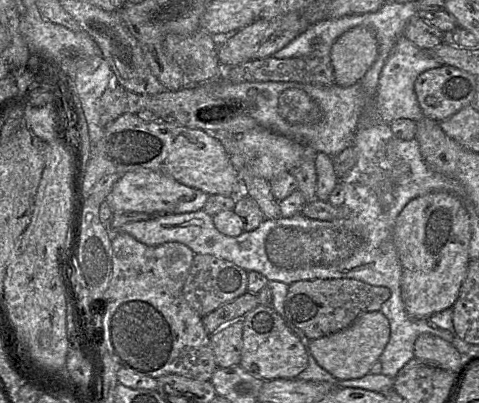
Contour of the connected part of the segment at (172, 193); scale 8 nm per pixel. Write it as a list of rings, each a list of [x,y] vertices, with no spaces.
[[[137,170],[122,174],[114,184],[106,202],[112,212],[140,212],[150,215],[189,213],[202,210],[209,195],[183,185],[160,172]]]

